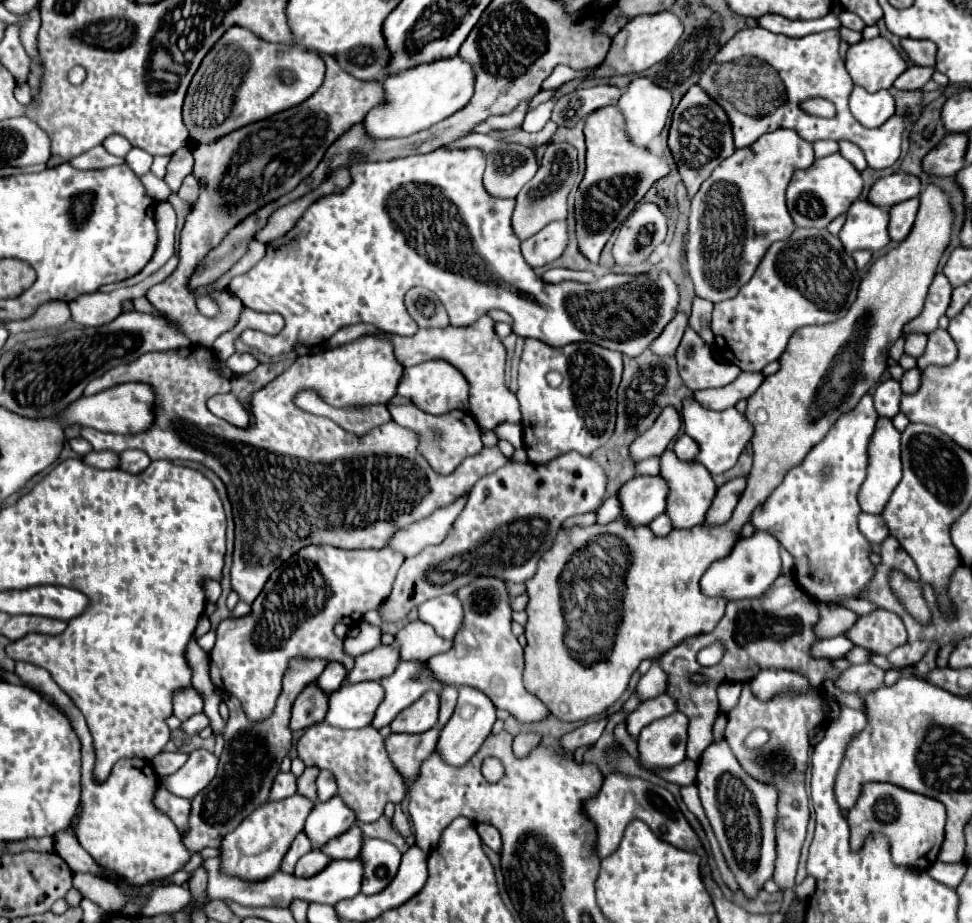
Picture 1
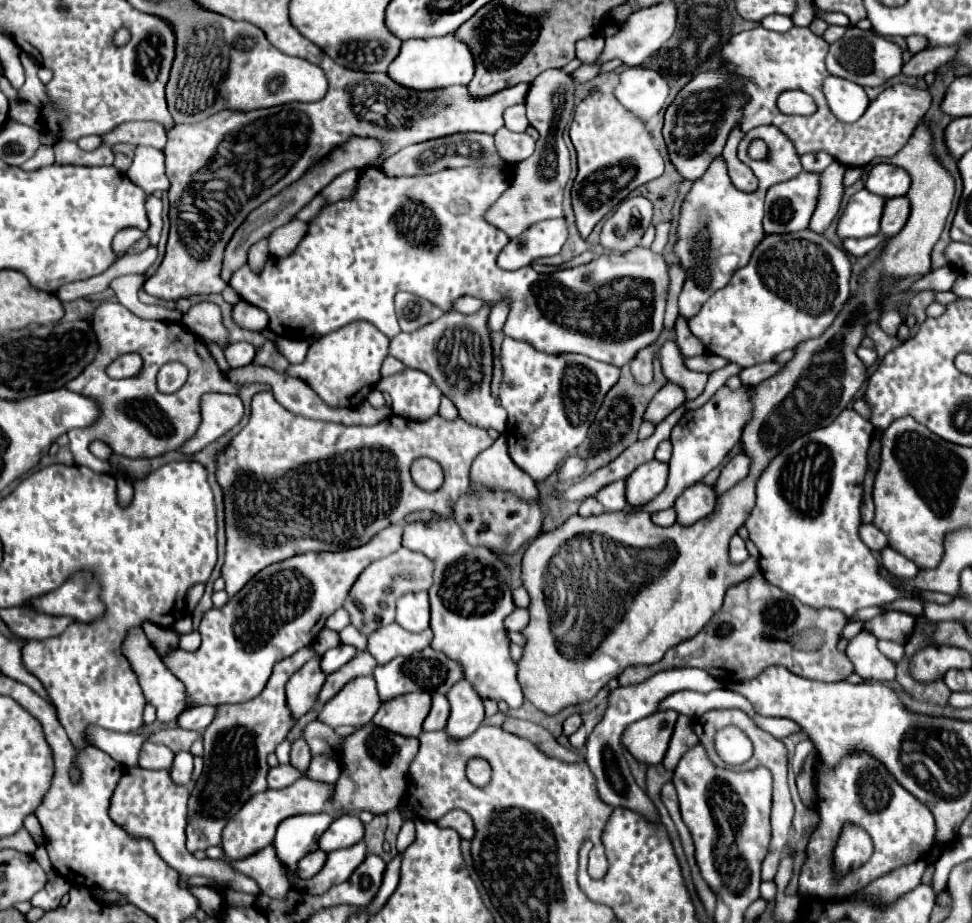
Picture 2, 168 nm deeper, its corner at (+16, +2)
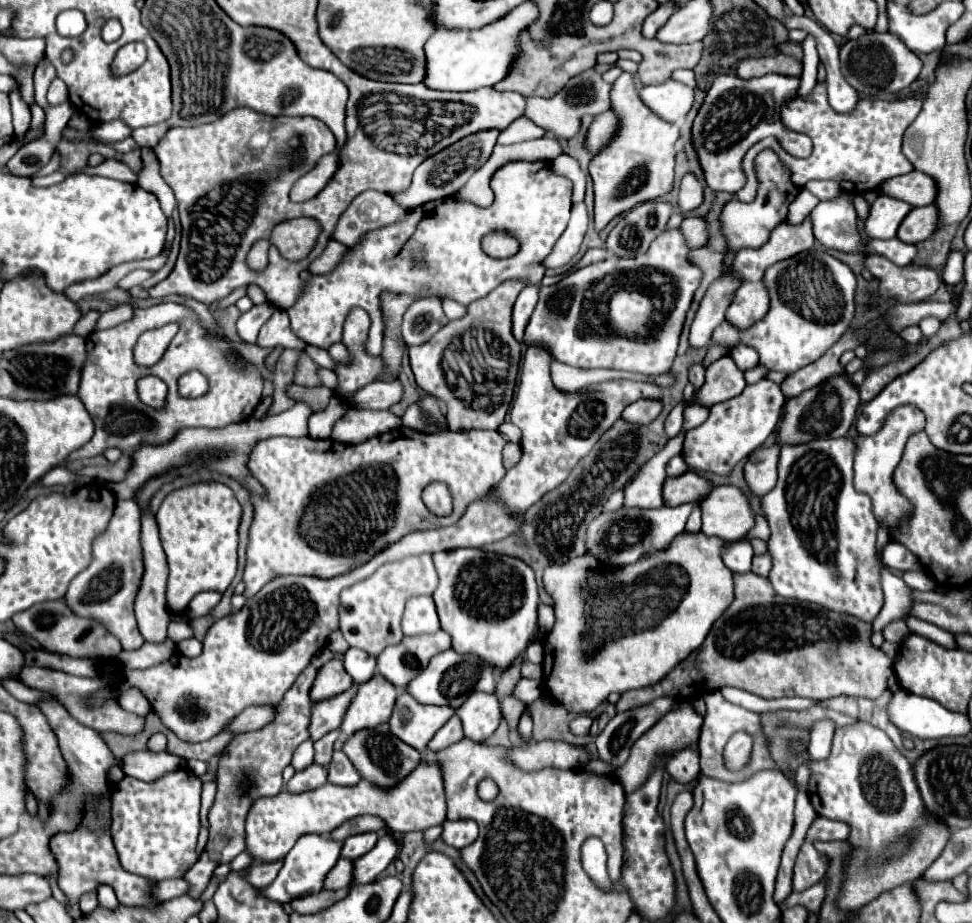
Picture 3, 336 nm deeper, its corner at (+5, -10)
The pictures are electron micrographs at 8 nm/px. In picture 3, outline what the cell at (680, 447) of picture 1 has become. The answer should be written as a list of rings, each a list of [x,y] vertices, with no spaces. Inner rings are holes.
[[[673,456],[667,464],[667,476],[669,478],[675,478],[675,476],[681,476],[683,472],[687,472],[687,464],[681,456]]]

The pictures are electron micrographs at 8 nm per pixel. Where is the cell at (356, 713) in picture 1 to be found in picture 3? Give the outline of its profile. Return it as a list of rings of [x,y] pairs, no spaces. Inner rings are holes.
[[[375,674],[371,680],[357,686],[357,694],[343,716],[341,732],[351,736],[361,728],[371,728],[387,722],[395,700],[397,688],[391,686],[391,682],[387,682],[381,674]]]

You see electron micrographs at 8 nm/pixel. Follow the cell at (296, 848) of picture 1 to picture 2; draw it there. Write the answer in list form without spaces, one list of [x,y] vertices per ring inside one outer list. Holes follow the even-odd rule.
[[[270,844],[254,856],[248,856],[238,862],[230,862],[242,874],[254,878],[262,890],[272,900],[288,898],[292,884],[288,880],[288,870],[280,866],[280,858],[276,858],[276,848]]]

